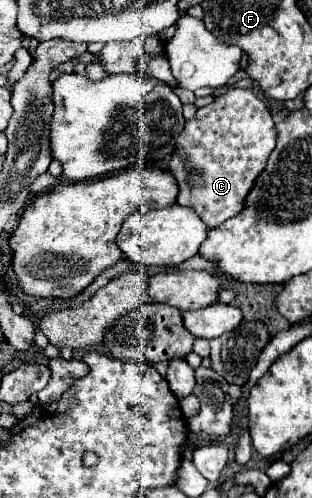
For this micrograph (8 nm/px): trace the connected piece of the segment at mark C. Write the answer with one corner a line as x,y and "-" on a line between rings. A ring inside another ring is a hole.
232,87
224,95
218,95
208,107
198,109
196,119
186,121
184,131
176,141
176,149
170,159
170,173
176,177
180,193
178,203
196,211
208,227
216,227
224,219
230,219
242,209
242,203
252,189
254,179
262,173
268,155
276,143
276,129
272,115
262,99
258,99
250,89

